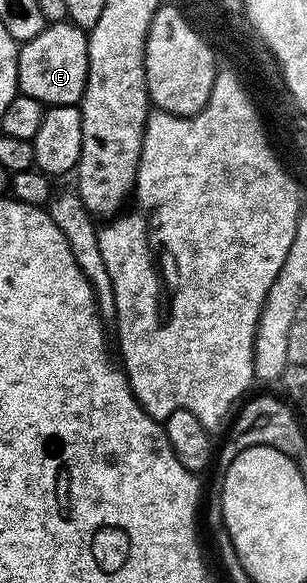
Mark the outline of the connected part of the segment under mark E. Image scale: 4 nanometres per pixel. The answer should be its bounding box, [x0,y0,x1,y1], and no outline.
[18,23,88,105]

